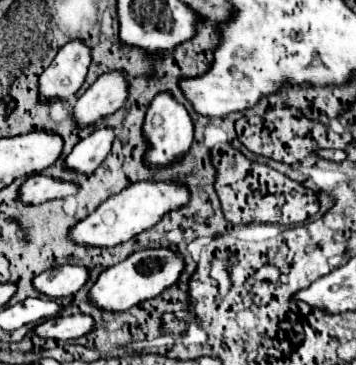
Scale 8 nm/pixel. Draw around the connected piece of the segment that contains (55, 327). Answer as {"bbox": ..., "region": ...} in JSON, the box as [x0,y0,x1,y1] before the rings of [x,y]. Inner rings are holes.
{"bbox":[34,315,96,341],"region":[[[68,315],[68,317],[58,317],[58,319],[48,319],[46,323],[38,325],[34,331],[40,337],[48,339],[60,339],[60,341],[70,341],[78,339],[90,331],[96,329],[96,323],[90,315]]]}

